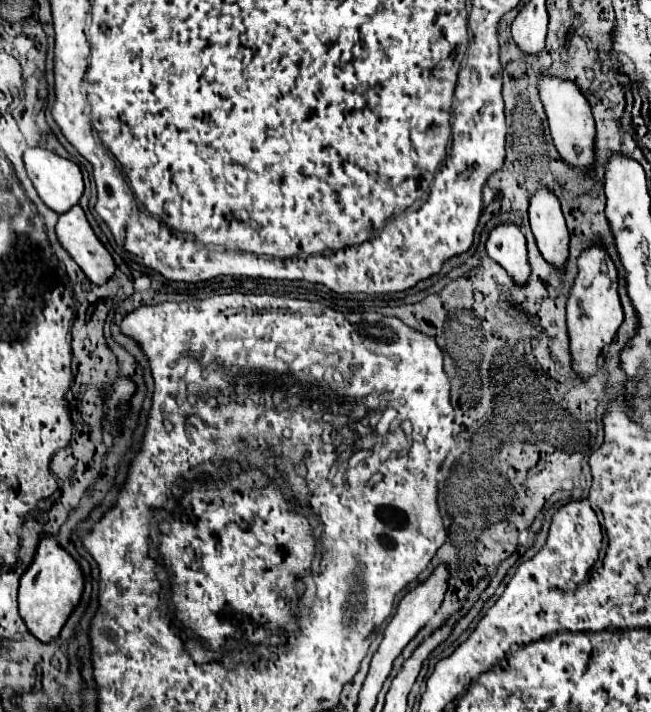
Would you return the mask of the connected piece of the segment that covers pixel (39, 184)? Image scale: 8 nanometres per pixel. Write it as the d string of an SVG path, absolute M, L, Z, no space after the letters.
M27 148L23 154L25 160L25 168L27 174L39 194L39 198L55 212L63 214L67 212L71 206L75 206L79 202L79 198L83 196L83 174L79 170L79 166L67 158L57 156L55 152L49 152L45 148Z

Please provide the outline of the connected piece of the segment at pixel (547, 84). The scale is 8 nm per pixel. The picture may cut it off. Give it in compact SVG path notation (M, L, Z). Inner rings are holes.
M539 72L539 94L541 102L549 120L551 136L565 156L565 162L577 164L579 168L587 170L593 164L593 138L595 138L595 122L591 114L591 106L587 98L581 94L581 88L573 80L565 80L559 76L551 76L547 72Z

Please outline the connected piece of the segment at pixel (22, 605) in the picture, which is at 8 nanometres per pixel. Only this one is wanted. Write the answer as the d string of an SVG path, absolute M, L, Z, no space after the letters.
M41 534L35 558L27 572L21 576L19 586L19 614L27 624L29 632L43 642L55 638L71 616L71 612L77 608L83 596L83 588L85 578L79 562L55 540L55 536Z

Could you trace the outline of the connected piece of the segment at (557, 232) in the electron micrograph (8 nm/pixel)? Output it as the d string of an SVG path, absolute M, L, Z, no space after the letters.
M541 186L531 194L529 222L539 252L553 262L553 266L563 268L569 254L569 230L561 214L559 200L547 186Z

